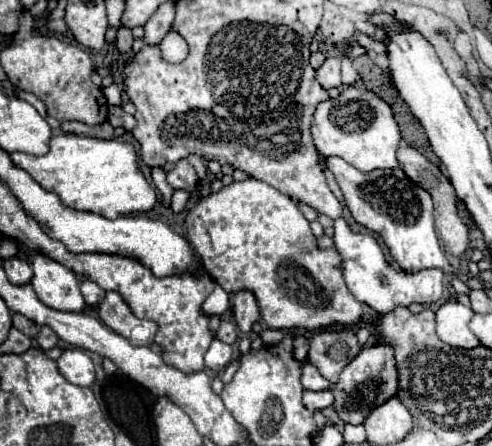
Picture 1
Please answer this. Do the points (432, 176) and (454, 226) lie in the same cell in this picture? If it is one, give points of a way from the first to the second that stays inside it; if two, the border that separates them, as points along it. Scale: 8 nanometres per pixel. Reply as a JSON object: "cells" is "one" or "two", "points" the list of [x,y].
{"cells":"one","points":[[443,201]]}

